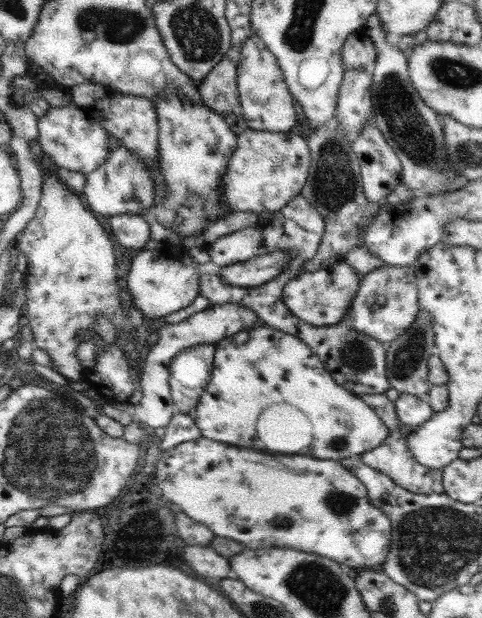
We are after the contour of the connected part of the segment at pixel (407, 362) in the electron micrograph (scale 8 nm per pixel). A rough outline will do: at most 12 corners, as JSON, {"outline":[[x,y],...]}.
{"outline":[[430,313],[386,349],[387,379],[426,399],[427,362],[438,354]]}

